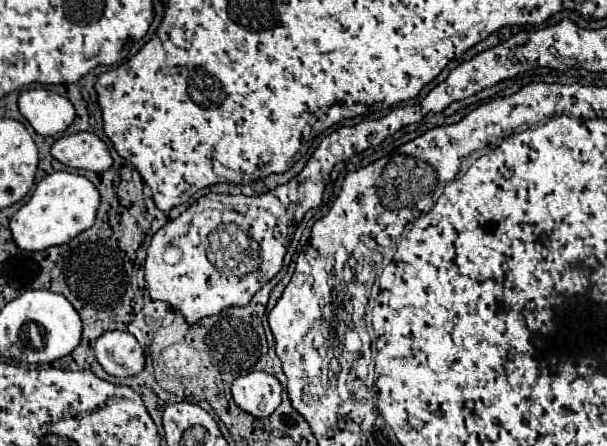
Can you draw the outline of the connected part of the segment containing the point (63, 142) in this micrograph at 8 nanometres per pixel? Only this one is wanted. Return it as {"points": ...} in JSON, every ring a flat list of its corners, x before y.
{"points":[[78,132,60,138,52,146,52,156,70,168,102,172,112,166,108,146,92,132]]}

